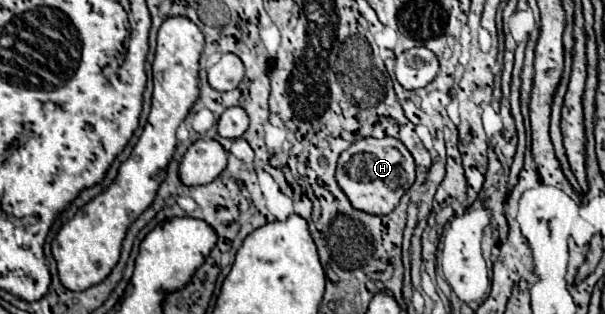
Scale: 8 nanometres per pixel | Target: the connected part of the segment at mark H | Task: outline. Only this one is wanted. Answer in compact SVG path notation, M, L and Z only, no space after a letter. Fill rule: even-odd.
M362 138L340 154L334 176L352 208L380 216L392 212L404 192L414 184L414 160L406 146L396 138Z

